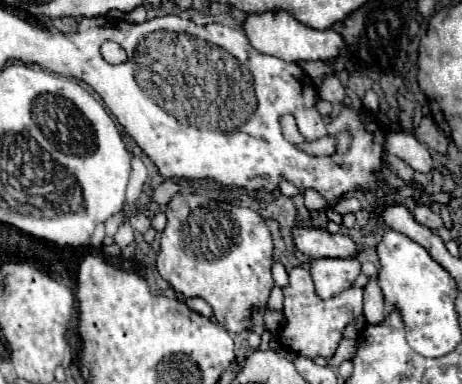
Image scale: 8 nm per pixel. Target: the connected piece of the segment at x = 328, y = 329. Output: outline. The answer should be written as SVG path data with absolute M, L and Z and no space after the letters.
M293 267L289 271L289 287L283 289L285 293L285 327L281 331L281 343L291 349L293 353L305 355L305 357L323 357L331 359L343 339L343 329L355 315L361 315L363 311L363 289L349 287L347 291L331 297L331 299L319 299L315 293L315 285L311 279L309 269L305 267Z

